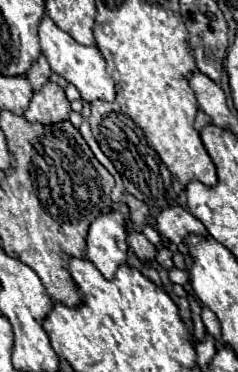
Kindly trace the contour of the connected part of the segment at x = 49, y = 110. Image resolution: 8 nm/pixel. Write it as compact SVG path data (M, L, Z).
M48 81L40 91L34 91L32 101L24 111L24 117L28 121L36 121L42 125L64 121L68 119L68 115L70 115L70 101L66 99L64 89L52 81Z

